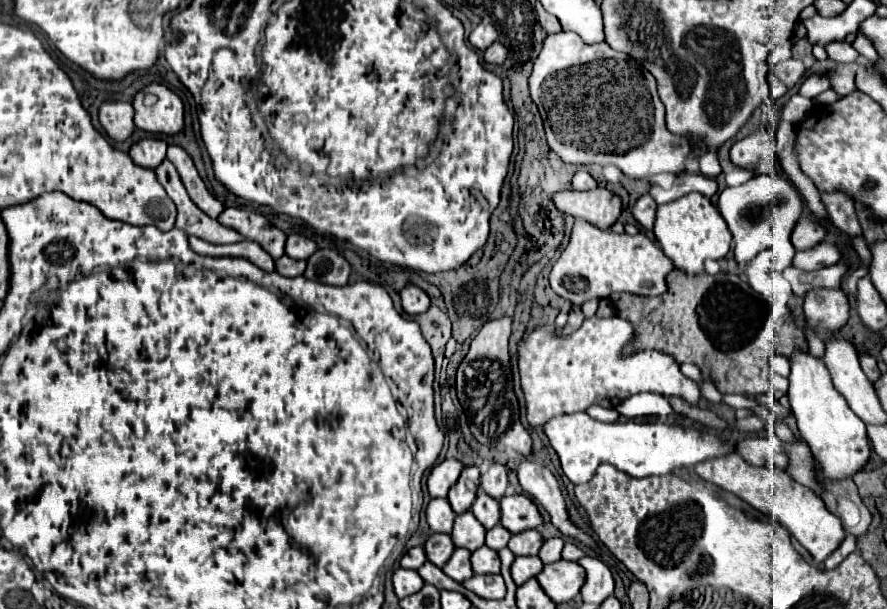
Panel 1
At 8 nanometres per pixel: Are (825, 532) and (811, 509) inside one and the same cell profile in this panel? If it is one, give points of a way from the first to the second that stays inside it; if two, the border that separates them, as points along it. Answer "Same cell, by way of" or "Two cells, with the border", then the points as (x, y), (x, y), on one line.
Same cell, by way of (826, 516)

